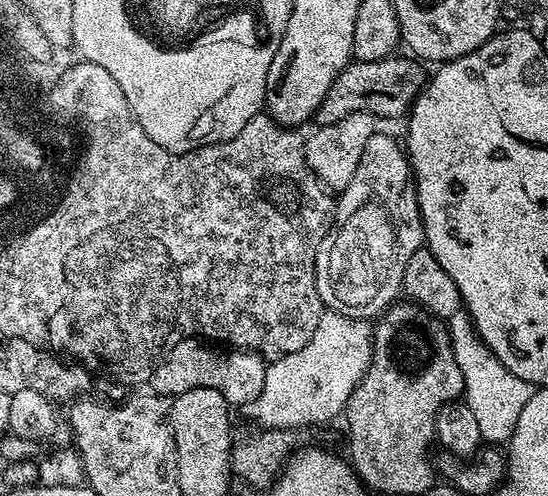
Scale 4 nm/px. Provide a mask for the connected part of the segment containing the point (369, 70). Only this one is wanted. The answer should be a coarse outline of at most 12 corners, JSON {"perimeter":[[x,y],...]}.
{"perimeter":[[352,60],[314,124],[402,118],[425,84],[418,60]]}

